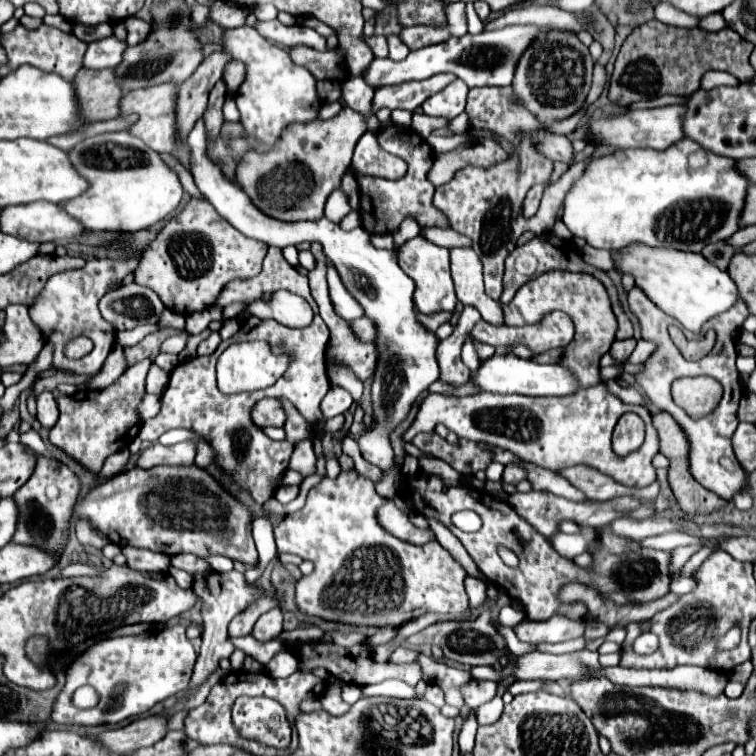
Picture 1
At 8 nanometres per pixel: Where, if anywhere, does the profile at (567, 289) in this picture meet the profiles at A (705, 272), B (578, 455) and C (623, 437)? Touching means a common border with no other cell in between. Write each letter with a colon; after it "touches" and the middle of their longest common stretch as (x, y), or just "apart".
A: apart
B: touches (591, 385)
C: apart

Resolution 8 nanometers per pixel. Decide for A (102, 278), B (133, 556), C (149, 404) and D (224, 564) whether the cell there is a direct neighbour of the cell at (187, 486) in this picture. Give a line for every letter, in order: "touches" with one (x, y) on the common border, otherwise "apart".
A: apart
B: touches (147, 548)
C: apart
D: touches (220, 554)

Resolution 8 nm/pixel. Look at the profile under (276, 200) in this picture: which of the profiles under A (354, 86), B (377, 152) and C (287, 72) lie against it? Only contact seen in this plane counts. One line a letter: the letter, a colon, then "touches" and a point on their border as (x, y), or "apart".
A: touches (355, 110)
B: touches (354, 148)
C: touches (273, 145)

